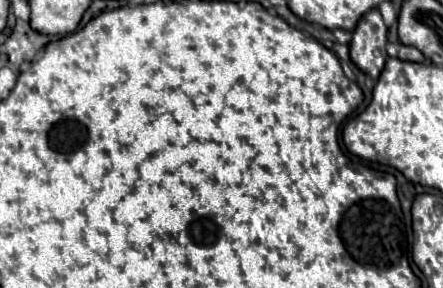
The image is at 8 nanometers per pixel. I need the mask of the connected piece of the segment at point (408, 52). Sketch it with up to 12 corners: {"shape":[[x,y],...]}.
{"shape":[[399,46],[399,58],[425,62],[425,56],[413,46]]}

